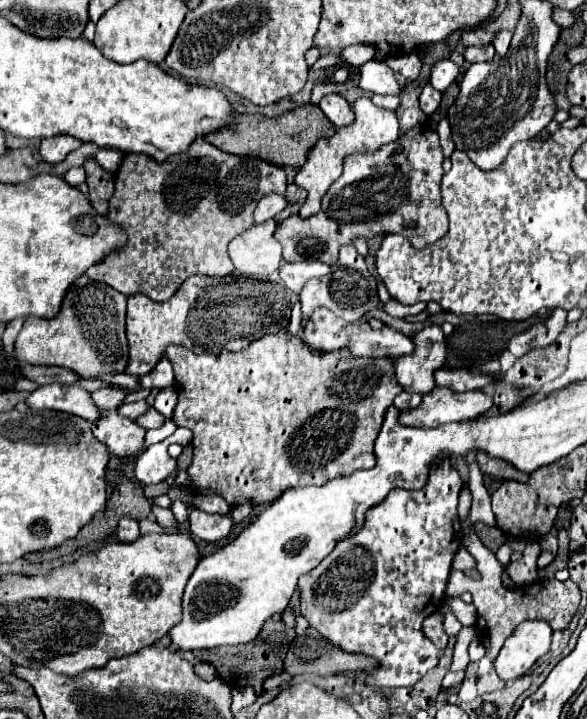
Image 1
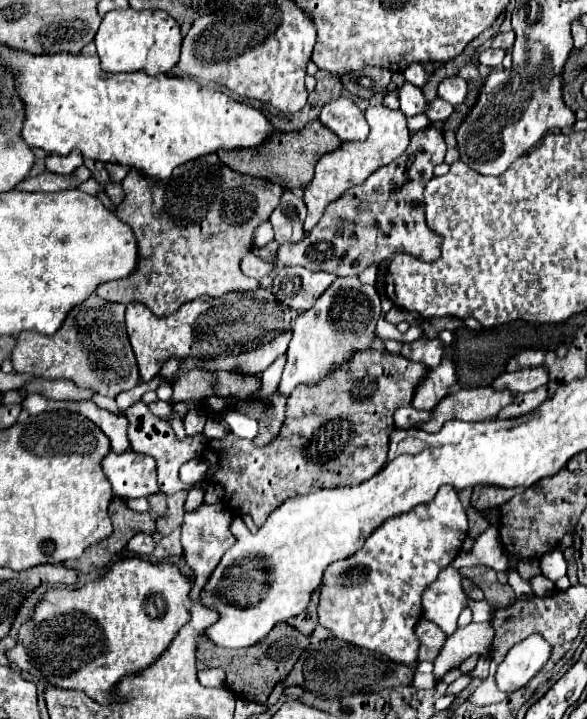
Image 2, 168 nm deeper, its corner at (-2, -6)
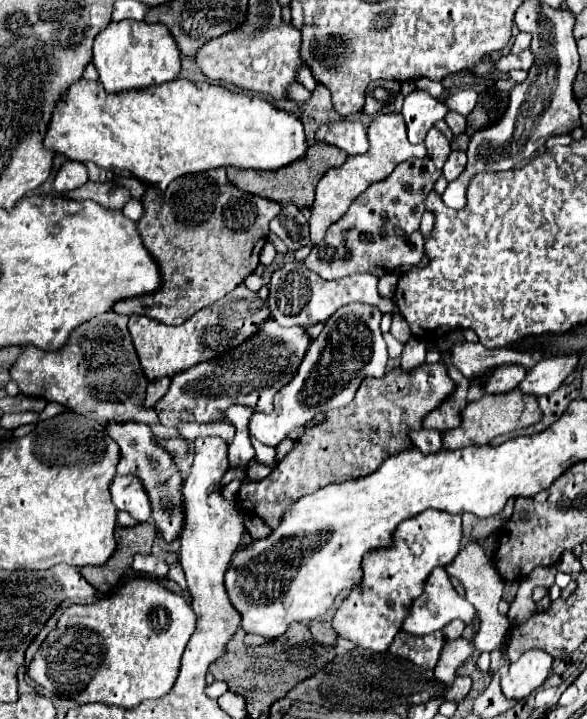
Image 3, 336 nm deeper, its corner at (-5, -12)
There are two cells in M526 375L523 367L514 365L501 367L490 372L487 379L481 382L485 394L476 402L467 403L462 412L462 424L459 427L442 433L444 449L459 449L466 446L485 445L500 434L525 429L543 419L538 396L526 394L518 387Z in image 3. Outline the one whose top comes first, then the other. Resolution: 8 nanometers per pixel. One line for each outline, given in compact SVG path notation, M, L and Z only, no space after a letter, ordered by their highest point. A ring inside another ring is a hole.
M514 365L501 367L490 372L487 379L481 382L482 389L488 395L500 395L512 392L521 384L526 371Z
M519 387L512 392L500 395L485 393L480 400L467 403L462 412L462 424L459 427L442 433L444 449L459 449L466 446L485 445L500 434L525 429L543 419L543 411L539 407L538 396L526 394Z

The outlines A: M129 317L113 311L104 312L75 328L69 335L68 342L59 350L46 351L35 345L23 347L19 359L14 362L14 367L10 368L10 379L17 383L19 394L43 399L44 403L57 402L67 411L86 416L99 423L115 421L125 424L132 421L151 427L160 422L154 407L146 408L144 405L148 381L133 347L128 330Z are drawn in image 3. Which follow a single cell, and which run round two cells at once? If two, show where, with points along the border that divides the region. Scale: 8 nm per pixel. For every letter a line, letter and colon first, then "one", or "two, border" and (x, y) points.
A: one

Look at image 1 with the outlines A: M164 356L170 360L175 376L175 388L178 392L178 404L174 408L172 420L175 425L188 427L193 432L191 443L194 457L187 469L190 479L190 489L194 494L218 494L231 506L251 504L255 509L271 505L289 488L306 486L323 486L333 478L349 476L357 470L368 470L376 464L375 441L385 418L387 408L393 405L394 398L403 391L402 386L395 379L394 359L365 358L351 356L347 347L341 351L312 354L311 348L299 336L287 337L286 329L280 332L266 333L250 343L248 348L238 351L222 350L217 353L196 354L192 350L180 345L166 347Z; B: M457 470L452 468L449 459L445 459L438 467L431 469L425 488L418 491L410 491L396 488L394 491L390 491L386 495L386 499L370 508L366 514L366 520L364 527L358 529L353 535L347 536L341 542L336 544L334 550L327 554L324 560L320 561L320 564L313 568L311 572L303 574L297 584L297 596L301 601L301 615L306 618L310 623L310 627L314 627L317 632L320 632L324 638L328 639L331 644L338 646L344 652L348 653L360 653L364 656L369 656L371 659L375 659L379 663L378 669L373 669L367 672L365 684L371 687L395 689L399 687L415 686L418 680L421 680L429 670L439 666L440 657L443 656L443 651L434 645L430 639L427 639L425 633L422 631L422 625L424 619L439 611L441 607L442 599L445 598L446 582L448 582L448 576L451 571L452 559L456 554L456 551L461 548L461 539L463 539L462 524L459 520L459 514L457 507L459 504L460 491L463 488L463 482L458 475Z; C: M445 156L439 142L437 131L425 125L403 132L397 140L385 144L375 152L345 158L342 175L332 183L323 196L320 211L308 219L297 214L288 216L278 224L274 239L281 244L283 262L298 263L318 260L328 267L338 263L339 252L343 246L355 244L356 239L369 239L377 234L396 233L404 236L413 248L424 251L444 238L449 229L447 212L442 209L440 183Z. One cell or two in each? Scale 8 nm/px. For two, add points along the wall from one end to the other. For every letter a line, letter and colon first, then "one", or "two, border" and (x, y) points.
A: one
B: one
C: one

